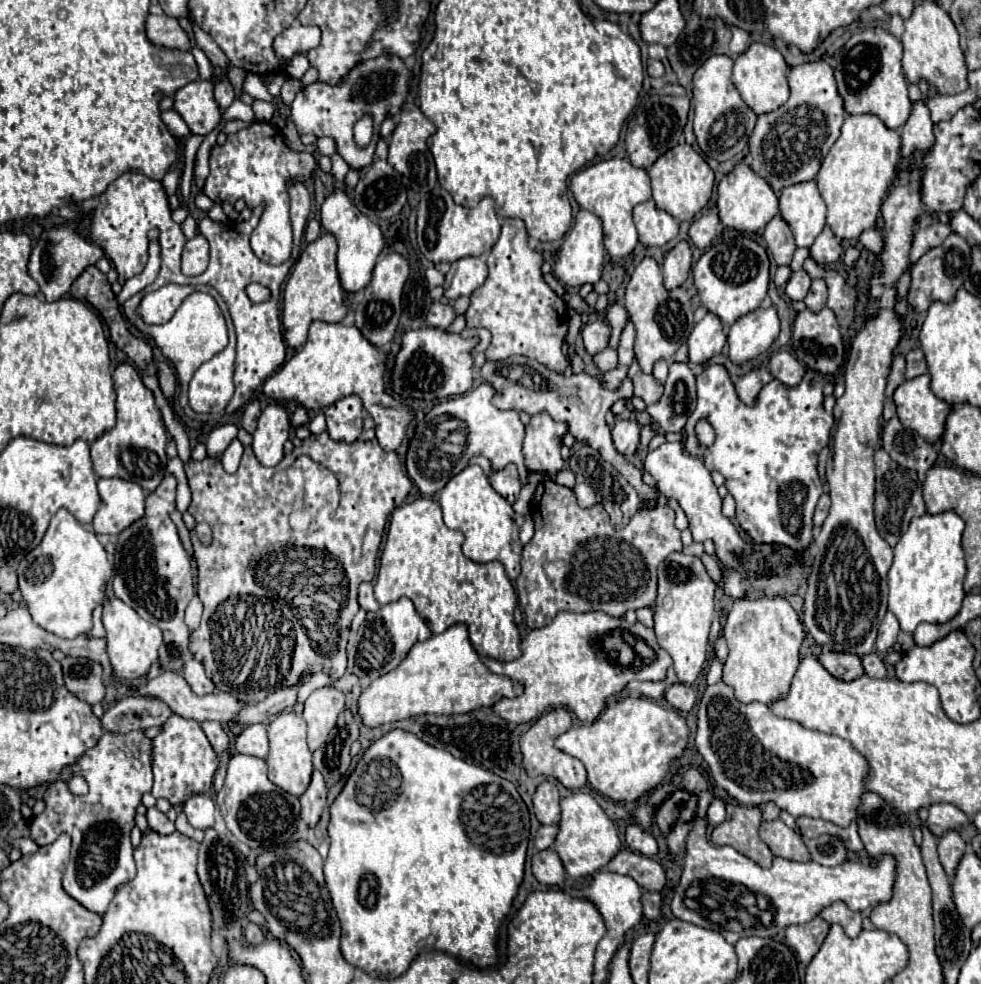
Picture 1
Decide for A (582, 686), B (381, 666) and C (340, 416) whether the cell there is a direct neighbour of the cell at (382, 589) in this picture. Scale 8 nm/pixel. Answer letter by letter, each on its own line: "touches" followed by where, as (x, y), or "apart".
A: touches (509, 660)
B: touches (414, 608)
C: apart

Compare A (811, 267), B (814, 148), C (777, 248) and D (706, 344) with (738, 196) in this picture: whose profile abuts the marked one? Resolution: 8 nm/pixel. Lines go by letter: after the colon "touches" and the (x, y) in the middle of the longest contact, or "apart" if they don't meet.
A: apart
B: touches (763, 178)
C: touches (768, 222)
D: apart

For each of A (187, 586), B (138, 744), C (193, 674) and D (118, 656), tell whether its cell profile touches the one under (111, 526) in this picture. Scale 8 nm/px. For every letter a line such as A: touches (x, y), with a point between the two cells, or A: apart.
A: touches (135, 520)
B: apart
C: apart
D: apart

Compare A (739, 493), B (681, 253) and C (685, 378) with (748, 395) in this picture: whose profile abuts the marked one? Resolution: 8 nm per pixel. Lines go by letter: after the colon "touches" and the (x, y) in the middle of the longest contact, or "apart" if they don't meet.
A: touches (756, 397)
B: apart
C: apart

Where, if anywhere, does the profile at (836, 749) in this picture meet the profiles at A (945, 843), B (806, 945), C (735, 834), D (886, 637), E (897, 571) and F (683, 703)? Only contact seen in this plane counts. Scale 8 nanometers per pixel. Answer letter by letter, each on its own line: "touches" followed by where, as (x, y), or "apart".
A: apart
B: apart
C: touches (748, 804)
D: apart
E: apart
F: touches (698, 700)

